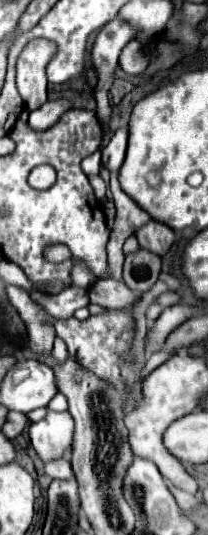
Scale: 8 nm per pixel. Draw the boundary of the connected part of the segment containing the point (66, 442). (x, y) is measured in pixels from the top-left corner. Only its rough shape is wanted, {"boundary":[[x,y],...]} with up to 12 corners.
{"boundary":[[47,409],[29,425],[41,461],[59,459],[73,445],[73,417]]}

